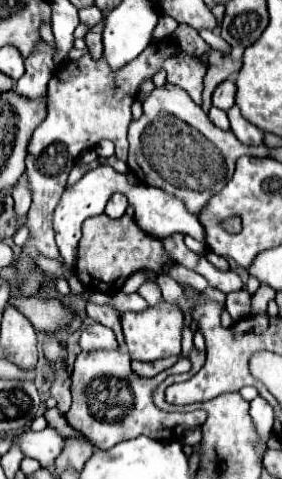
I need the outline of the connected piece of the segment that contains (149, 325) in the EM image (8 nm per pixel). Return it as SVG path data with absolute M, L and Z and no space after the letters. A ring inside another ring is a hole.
M162 302L160 306L148 308L144 312L122 312L122 328L126 346L132 360L140 362L154 362L168 356L180 354L180 340L182 340L182 322L184 316L178 306Z

